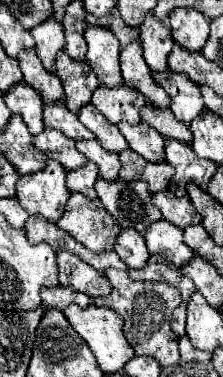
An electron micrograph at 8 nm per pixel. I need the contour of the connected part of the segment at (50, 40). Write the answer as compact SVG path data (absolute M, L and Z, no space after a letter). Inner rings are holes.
M54 18L42 22L40 26L32 28L32 36L36 40L36 54L42 60L44 68L54 72L56 54L64 50L64 28Z

